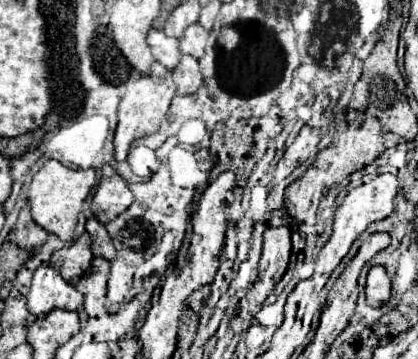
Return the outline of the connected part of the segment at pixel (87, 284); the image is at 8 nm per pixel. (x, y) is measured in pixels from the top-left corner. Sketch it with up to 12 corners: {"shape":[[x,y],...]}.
{"shape":[[93,258],[75,286],[89,316],[105,312],[109,260]]}

